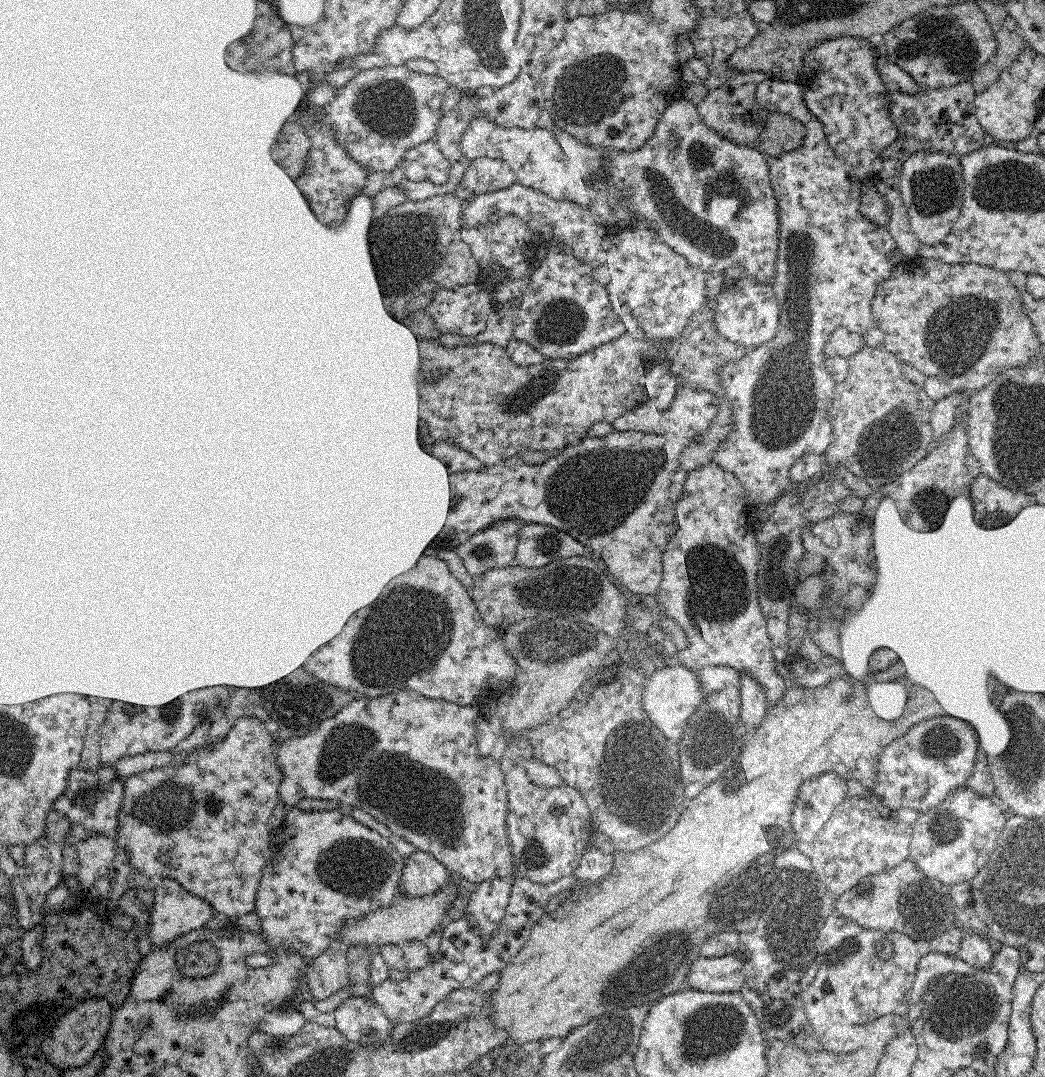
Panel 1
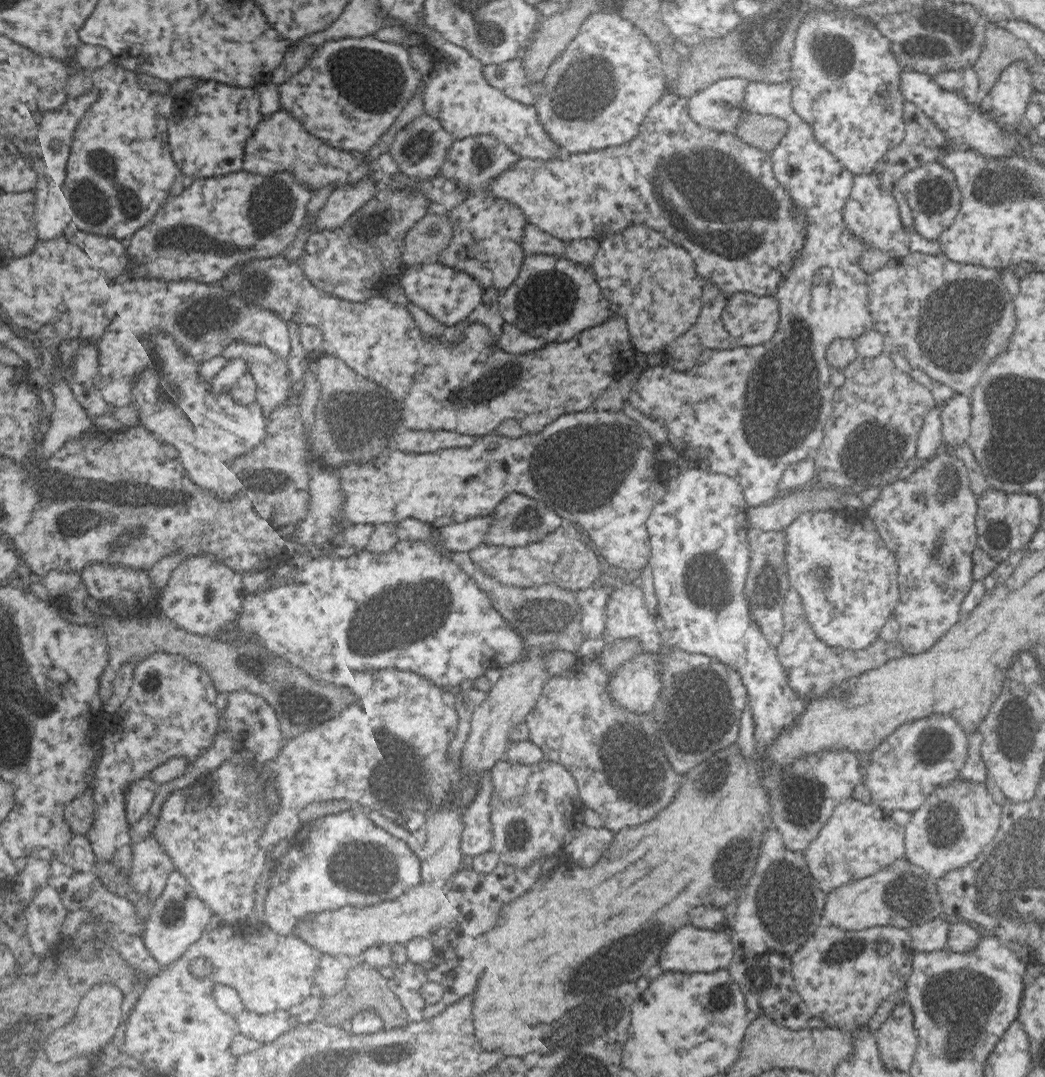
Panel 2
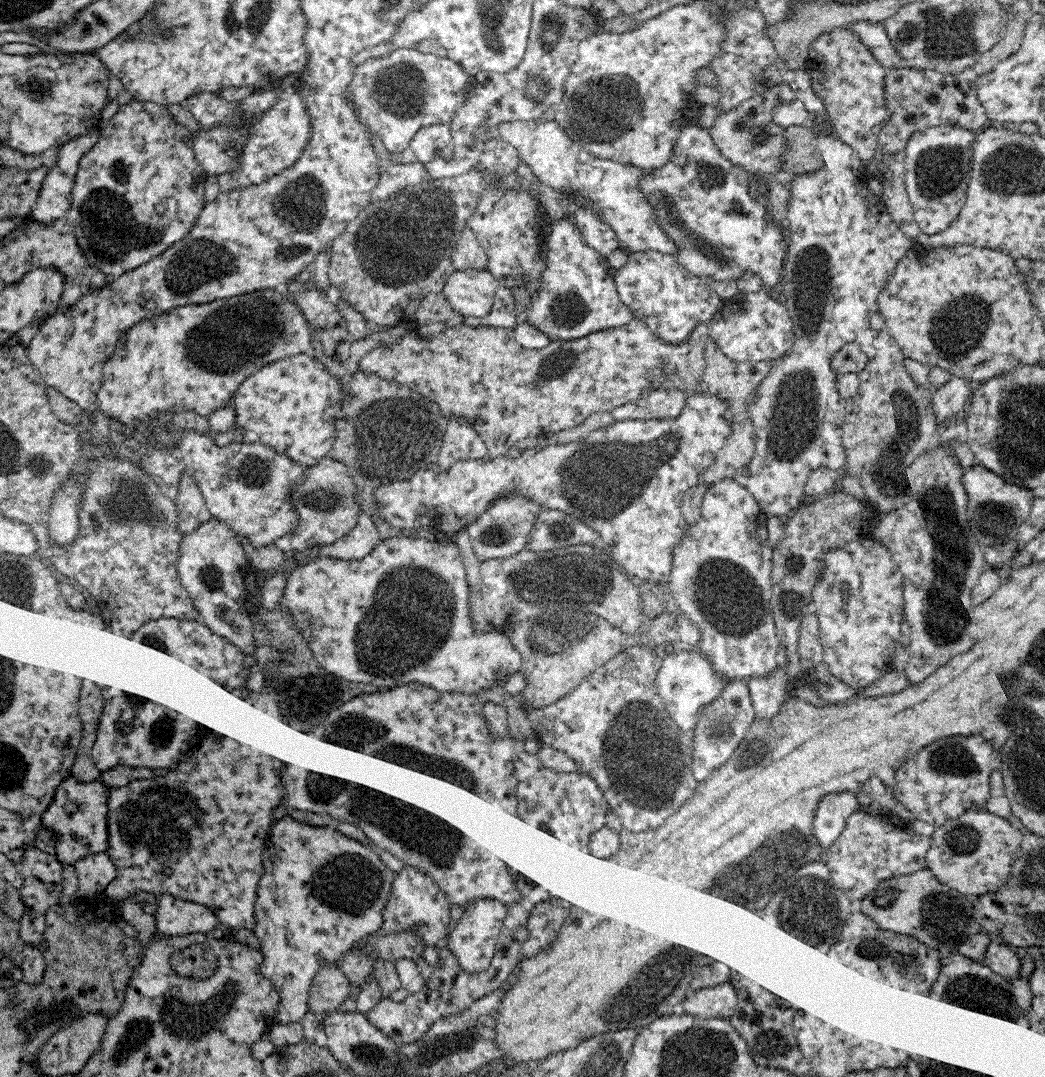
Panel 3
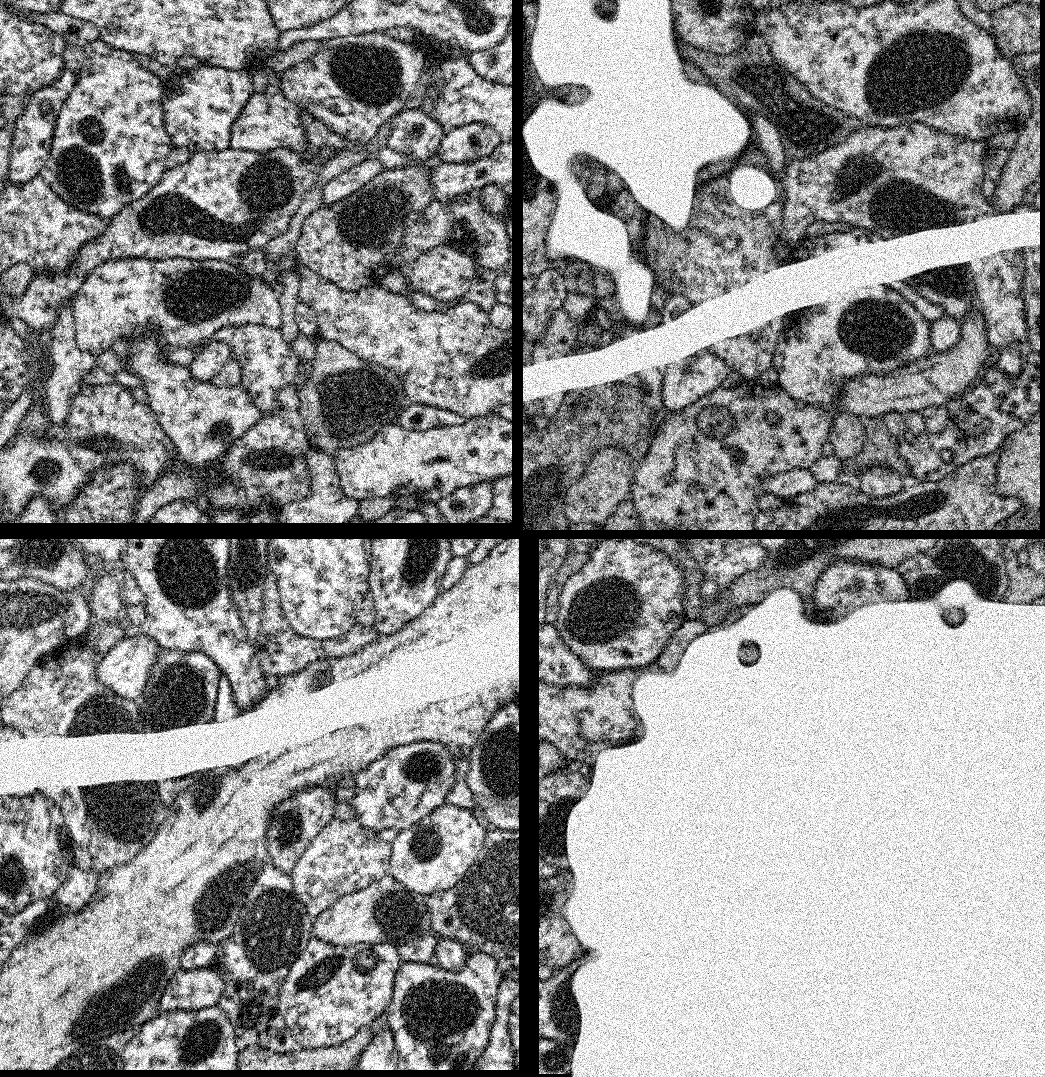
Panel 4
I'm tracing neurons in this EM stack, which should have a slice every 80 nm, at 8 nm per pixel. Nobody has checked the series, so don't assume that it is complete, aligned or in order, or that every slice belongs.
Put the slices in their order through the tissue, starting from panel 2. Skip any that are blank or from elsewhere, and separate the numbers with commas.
2, 4, 1, 3

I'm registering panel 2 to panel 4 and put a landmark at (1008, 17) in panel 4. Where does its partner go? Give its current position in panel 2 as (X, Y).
(484, 556)

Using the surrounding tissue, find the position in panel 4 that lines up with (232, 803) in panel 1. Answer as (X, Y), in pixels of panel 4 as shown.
(740, 222)

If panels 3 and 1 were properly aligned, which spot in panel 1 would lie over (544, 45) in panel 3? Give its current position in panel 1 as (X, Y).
(530, 29)

